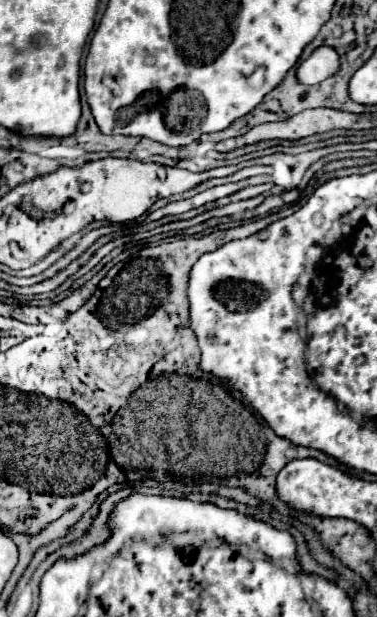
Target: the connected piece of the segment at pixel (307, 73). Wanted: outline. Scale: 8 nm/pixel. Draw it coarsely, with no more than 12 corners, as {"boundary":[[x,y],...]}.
{"boundary":[[333,47],[315,49],[297,69],[305,85],[339,71]]}

